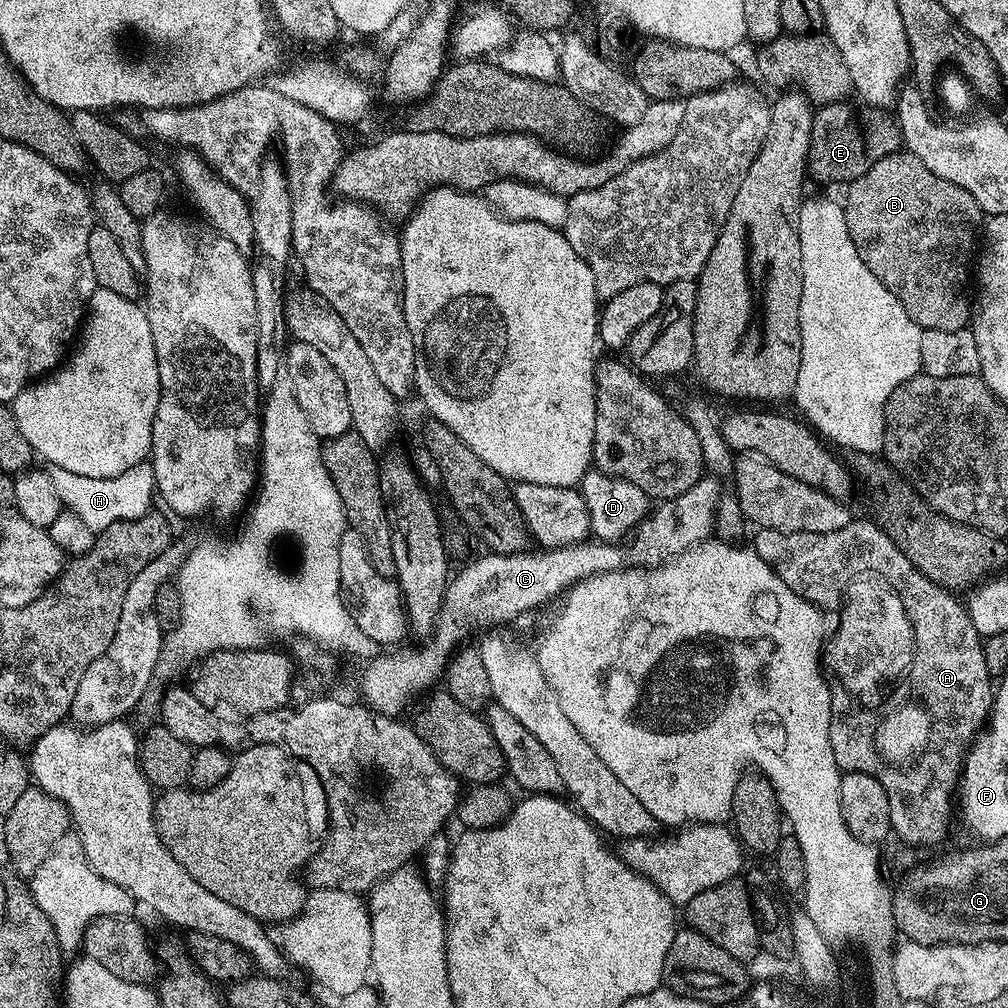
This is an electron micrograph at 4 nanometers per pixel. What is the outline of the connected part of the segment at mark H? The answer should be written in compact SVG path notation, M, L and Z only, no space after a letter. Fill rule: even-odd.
M145 462L136 466L130 466L124 474L118 474L114 478L86 478L86 474L73 474L69 468L51 466L47 469L50 482L54 482L54 490L58 490L58 498L61 505L67 511L78 514L90 530L99 534L114 522L123 520L137 520L147 512L153 511L152 496L157 495L156 479L151 463Z

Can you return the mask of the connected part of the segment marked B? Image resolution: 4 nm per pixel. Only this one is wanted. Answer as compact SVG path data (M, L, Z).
M901 150L878 158L862 178L847 185L848 197L842 200L846 226L858 254L866 266L902 302L906 314L921 330L958 330L968 328L974 311L974 300L968 296L968 267L976 248L976 235L982 232L985 213L976 199L962 186L938 178L934 170L926 170L913 152Z

